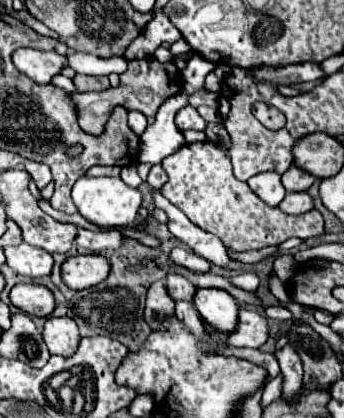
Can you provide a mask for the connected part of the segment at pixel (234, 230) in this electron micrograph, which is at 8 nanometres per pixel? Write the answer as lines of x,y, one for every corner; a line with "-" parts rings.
209,141
179,147
173,155
165,157
161,165
169,175
161,193
179,207
191,223
217,235
227,249
251,251
267,245
279,245
289,237
309,239
323,233
323,215
317,209
303,215
285,215
279,207
265,205
247,183
233,175
229,155

